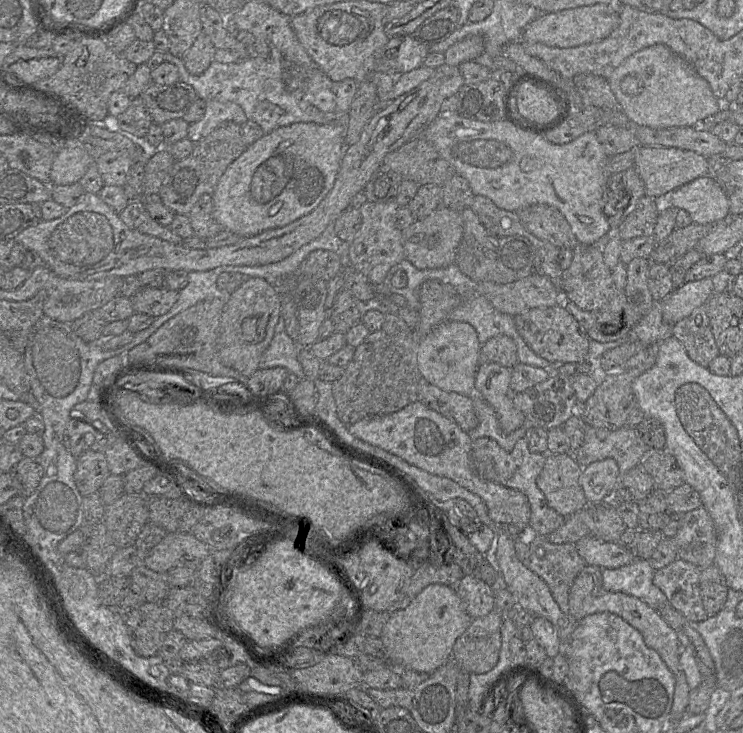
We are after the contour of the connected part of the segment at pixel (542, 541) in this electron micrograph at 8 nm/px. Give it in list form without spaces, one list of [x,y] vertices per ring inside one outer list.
[[[527,535],[529,569],[548,586],[554,600],[569,615],[569,592],[575,578],[587,565],[575,544],[554,544],[539,535]]]

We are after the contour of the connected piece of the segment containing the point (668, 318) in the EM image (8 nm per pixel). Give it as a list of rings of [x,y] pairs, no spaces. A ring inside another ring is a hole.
[[[710,277],[697,281],[685,281],[661,301],[664,320],[671,325],[676,324],[698,307],[705,305],[713,293],[713,280]]]

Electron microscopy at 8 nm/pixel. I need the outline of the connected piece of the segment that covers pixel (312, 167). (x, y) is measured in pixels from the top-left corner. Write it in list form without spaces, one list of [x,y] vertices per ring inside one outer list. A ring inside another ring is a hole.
[[[345,79],[334,88],[335,113],[342,119],[328,124],[295,123],[265,134],[246,147],[242,154],[226,168],[212,193],[213,218],[222,230],[243,238],[266,230],[284,227],[312,212],[333,188],[346,149],[347,115],[358,91],[358,82]]]

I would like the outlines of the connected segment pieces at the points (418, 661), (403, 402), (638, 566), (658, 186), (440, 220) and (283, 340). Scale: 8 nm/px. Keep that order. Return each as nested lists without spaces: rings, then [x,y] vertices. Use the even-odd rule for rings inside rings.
[[[430,584],[405,609],[387,613],[387,622],[380,636],[387,652],[387,664],[398,669],[432,673],[452,657],[456,640],[472,620],[455,588]]]
[[[386,313],[380,330],[369,333],[355,348],[344,374],[332,383],[339,420],[351,425],[365,417],[397,412],[418,400],[422,376],[418,369],[419,338],[398,315]]]
[[[635,559],[617,569],[602,568],[601,573],[607,591],[634,596],[655,610],[670,605],[665,594],[653,583],[655,570],[648,560]]]
[[[637,146],[635,149],[634,167],[645,184],[647,198],[666,198],[675,189],[708,175],[712,171],[708,158],[690,150],[677,147]]]
[[[440,206],[429,216],[416,220],[402,232],[405,258],[419,270],[447,267],[455,263],[462,237],[463,221],[461,212]]]
[[[280,311],[280,317],[279,317],[278,323],[276,324],[273,338],[269,346],[261,356],[261,359],[258,364],[258,368],[269,369],[269,368],[275,368],[275,367],[283,367],[289,373],[293,373],[299,380],[304,379],[306,378],[306,376],[298,360],[298,352],[299,352],[299,346],[295,341],[293,341],[288,336],[288,334],[285,331],[284,319],[282,318],[281,311]]]

